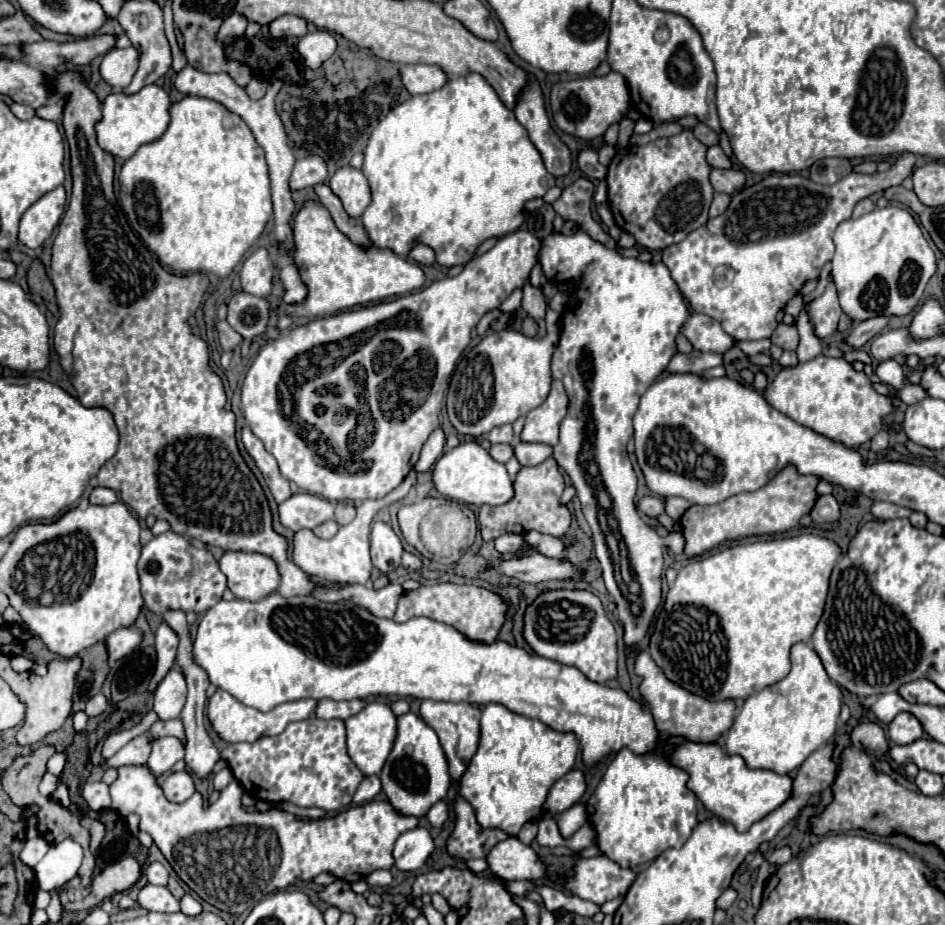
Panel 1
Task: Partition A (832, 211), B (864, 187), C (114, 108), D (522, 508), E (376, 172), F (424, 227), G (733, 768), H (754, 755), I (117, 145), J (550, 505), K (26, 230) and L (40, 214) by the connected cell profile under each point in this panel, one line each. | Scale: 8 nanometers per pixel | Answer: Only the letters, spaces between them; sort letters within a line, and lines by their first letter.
A B
C I
D J
E F
G
H
K L

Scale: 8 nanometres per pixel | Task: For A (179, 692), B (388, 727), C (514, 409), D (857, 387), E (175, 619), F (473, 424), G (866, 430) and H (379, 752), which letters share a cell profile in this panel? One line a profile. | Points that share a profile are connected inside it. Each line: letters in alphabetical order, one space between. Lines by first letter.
A
B H
C F
D G
E

